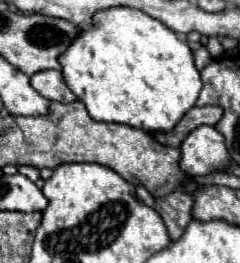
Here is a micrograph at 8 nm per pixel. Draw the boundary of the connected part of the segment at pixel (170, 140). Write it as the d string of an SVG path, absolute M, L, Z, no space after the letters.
M206 105L206 107L192 107L182 121L170 131L170 133L154 133L154 137L170 147L180 147L182 141L198 127L198 125L216 125L224 115L224 109L218 105Z

